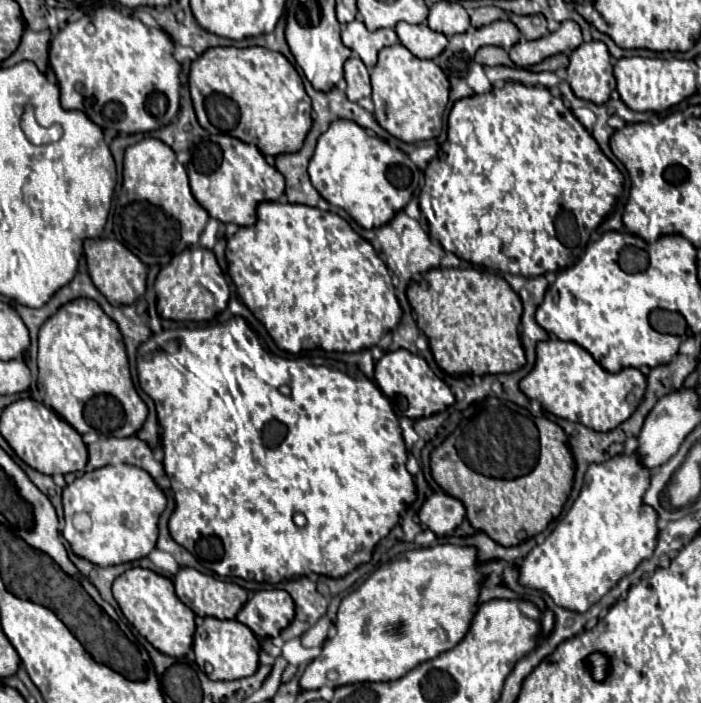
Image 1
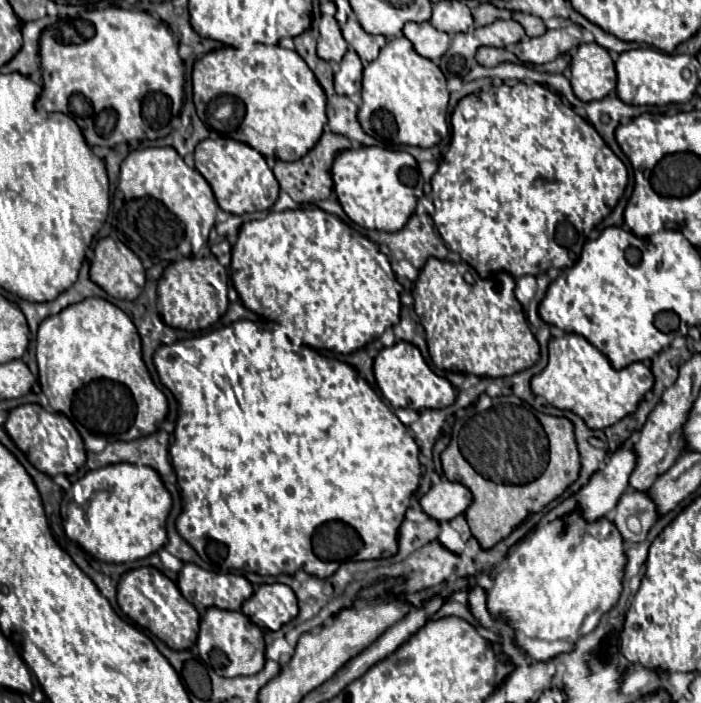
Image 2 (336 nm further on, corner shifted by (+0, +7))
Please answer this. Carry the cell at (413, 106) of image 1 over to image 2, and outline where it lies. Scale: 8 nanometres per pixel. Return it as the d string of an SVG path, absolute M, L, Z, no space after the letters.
M403 35L391 39L381 51L375 61L371 61L363 71L363 89L361 89L363 103L359 105L357 119L363 131L375 139L393 143L393 145L413 145L413 147L433 147L447 135L447 107L449 107L449 91L447 81L441 69L431 61L421 57L411 41Z

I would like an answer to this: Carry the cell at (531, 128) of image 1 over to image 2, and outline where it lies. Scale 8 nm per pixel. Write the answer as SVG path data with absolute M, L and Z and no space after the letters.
M517 81L513 85L503 83L501 87L491 87L491 91L487 91L487 93L467 95L455 107L455 111L451 115L451 147L443 155L439 169L431 179L430 198L435 206L432 219L434 227L441 233L445 245L453 253L459 253L461 259L467 261L479 273L479 277L487 279L487 277L493 277L495 273L509 273L511 277L539 275L551 267L565 269L565 267L573 267L573 263L577 263L577 255L581 255L581 247L585 245L591 229L595 225L599 225L613 211L613 207L617 205L619 197L625 191L625 185L627 185L627 169L625 169L623 161L607 147L607 143L599 137L595 127L589 121L585 121L583 117L579 117L561 95L553 93L551 89L547 89L539 83L525 83L525 81Z

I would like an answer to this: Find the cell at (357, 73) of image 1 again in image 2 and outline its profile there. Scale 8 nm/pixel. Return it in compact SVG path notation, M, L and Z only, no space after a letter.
M349 49L343 61L339 63L339 71L335 73L335 91L347 97L351 97L353 93L359 93L361 91L361 73L363 73L361 59L353 49Z

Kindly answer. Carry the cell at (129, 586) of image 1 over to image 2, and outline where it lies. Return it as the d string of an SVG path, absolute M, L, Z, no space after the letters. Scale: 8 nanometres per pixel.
M139 567L139 569L127 571L121 577L121 583L117 587L117 601L121 611L131 621L151 631L157 639L167 643L167 647L171 647L173 651L183 651L195 645L197 633L199 633L197 609L181 595L179 587L155 567Z

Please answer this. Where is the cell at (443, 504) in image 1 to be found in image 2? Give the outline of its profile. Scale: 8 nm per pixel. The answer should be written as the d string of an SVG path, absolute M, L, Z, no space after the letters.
M447 479L433 485L421 497L423 511L437 521L451 521L453 517L465 513L469 505L471 505L471 491L465 485L451 483Z

